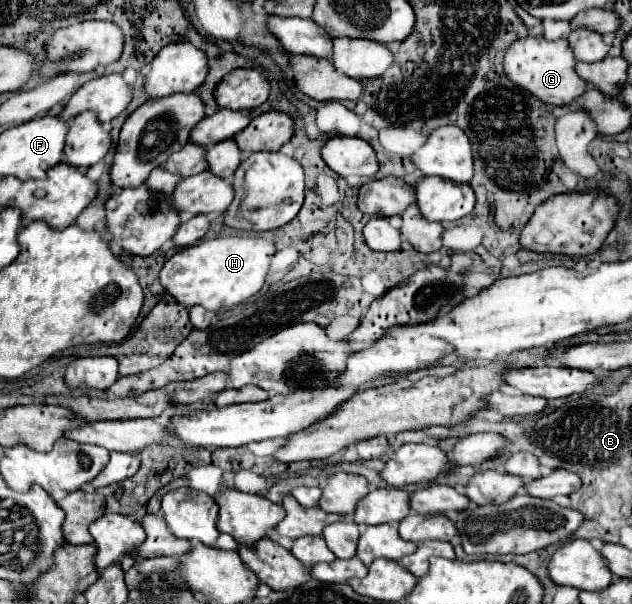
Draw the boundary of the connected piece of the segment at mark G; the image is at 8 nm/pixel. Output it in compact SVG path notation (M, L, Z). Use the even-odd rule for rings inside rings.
M544 36L516 40L504 58L504 72L514 84L554 106L568 106L586 92L586 80L576 74L576 58L564 38L556 42L550 42Z

